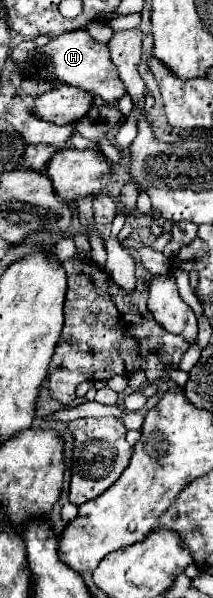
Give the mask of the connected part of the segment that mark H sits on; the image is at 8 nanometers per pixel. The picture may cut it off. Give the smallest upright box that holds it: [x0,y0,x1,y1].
[35,29,125,105]

